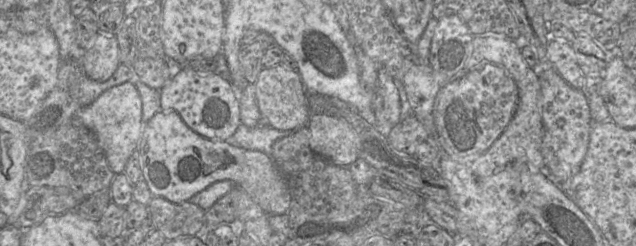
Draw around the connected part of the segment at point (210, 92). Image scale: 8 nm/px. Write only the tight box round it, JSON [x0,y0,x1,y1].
[159,62,241,141]

